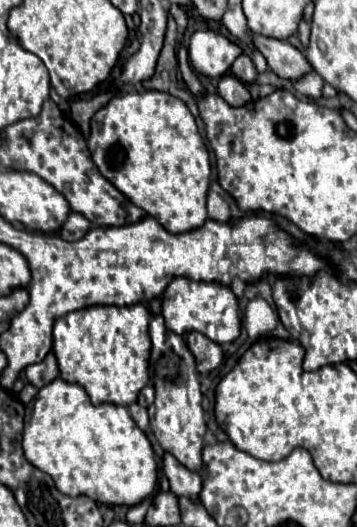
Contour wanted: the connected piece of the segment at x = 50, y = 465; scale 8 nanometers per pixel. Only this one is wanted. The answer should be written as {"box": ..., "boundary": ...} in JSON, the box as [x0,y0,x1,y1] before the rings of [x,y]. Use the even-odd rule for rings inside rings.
{"box":[21,378,157,506],"boundary":[[[55,378],[43,386],[31,403],[25,406],[24,429],[21,445],[25,458],[49,474],[63,494],[69,496],[89,496],[95,502],[109,506],[135,506],[153,494],[157,486],[157,460],[149,438],[137,428],[129,410],[117,404],[93,406],[87,392],[79,384]]]}

